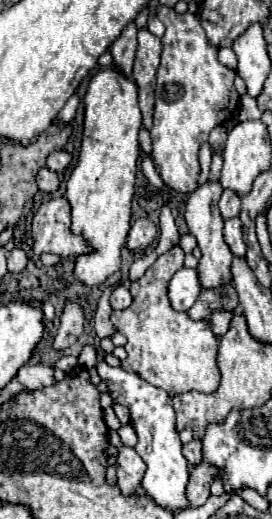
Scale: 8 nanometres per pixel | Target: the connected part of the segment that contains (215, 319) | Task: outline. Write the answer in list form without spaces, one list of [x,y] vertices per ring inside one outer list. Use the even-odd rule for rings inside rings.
[[[216,311],[216,313],[212,313],[212,315],[208,317],[208,321],[210,321],[210,325],[212,325],[212,329],[214,329],[214,333],[216,333],[218,337],[220,337],[222,333],[226,333],[230,319],[232,319],[232,313],[226,313],[226,311]]]

